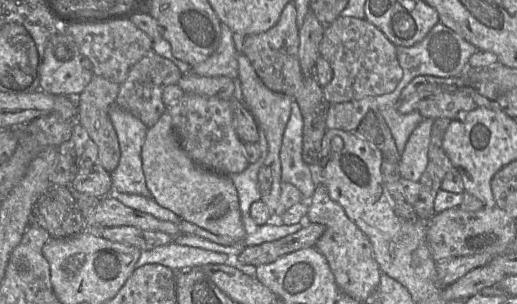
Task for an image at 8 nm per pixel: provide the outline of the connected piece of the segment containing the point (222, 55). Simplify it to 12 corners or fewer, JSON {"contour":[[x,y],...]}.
{"contour":[[220,25],[220,41],[191,67],[199,76],[238,77],[233,31]]}

